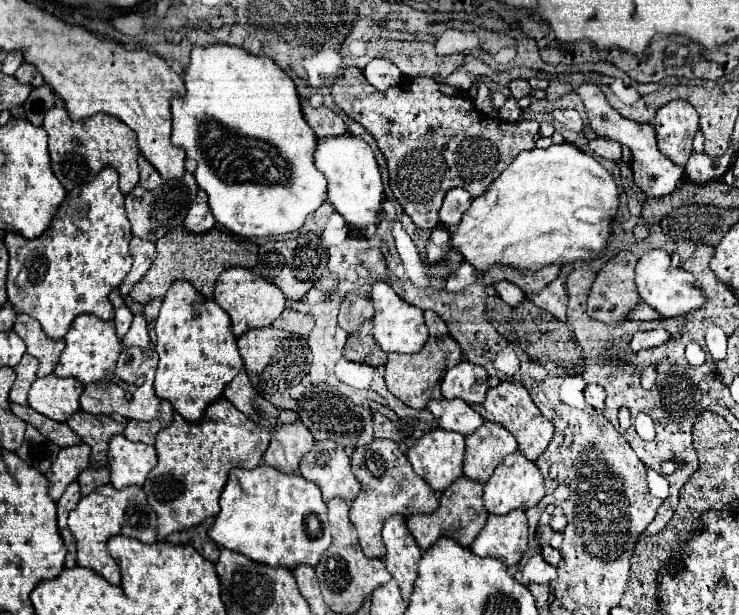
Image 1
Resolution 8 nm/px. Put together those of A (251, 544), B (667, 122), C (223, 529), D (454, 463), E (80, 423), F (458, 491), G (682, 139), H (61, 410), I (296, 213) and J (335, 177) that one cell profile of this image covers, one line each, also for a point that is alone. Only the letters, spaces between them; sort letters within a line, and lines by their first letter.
A C
B G
D
E
F
H
I
J

